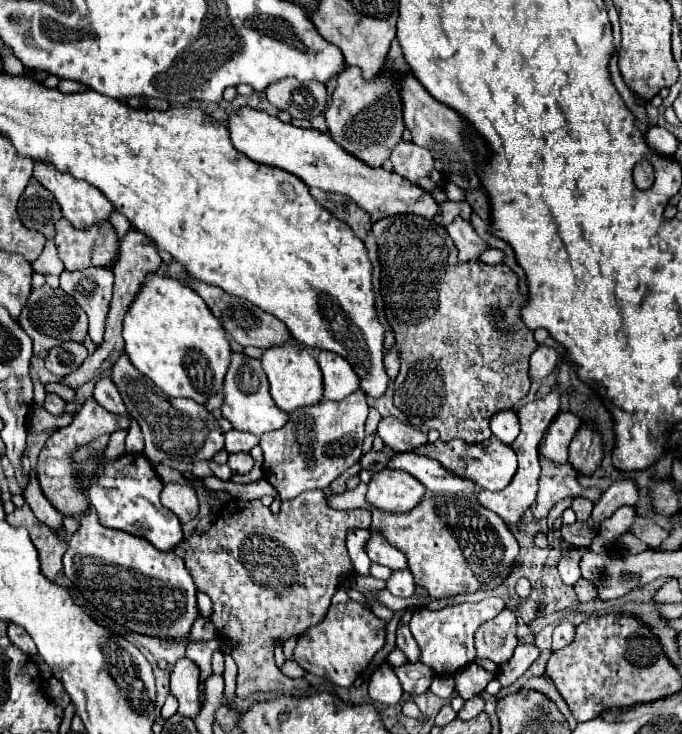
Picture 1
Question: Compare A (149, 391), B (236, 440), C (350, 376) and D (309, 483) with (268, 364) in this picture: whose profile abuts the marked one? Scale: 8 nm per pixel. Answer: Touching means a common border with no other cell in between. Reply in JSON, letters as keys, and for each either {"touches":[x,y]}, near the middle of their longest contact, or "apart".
{"A":"apart","B":"apart","C":{"touches":[322,378]},"D":{"touches":[306,405]}}

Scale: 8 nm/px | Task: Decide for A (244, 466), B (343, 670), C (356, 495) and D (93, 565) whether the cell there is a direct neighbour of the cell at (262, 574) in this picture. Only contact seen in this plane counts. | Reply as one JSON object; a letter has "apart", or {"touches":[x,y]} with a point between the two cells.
{"A":"apart","B":{"touches":[315,624]},"C":{"touches":[347,508]},"D":{"touches":[190,575]}}

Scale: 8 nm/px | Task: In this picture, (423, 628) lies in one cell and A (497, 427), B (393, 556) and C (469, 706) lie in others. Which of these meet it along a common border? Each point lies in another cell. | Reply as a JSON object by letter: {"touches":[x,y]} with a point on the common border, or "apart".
{"A":"apart","B":"apart","C":"apart"}

